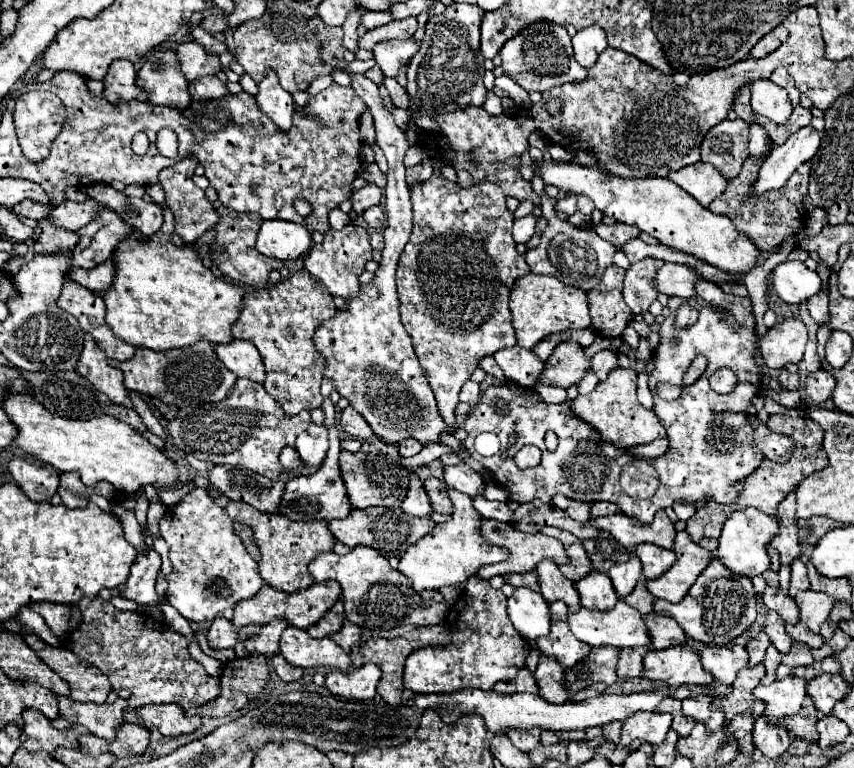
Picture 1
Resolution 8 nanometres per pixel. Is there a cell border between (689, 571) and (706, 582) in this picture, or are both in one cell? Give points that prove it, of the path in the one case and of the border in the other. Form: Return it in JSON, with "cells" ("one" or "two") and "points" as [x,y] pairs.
{"cells":"two","points":[[656,598],[669,601],[669,603],[680,603],[697,580],[697,577],[707,568],[707,565],[709,565],[715,555]]}

